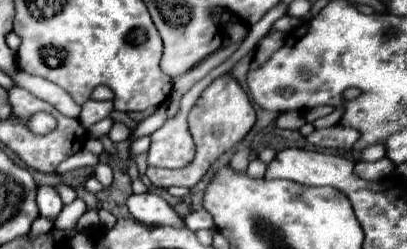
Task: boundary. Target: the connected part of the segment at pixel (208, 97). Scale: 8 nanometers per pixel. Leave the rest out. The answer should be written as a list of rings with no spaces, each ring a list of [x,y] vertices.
[[[220,75],[216,77],[198,97],[196,105],[192,107],[192,137],[196,143],[196,157],[188,167],[182,169],[158,169],[158,167],[148,167],[146,177],[150,179],[152,185],[156,187],[170,187],[170,185],[180,185],[180,187],[194,187],[208,167],[224,153],[230,151],[254,125],[256,115],[250,105],[248,95],[240,87],[240,83],[232,75]]]

